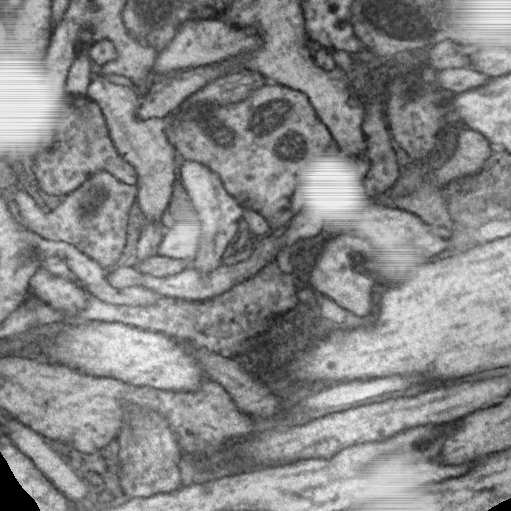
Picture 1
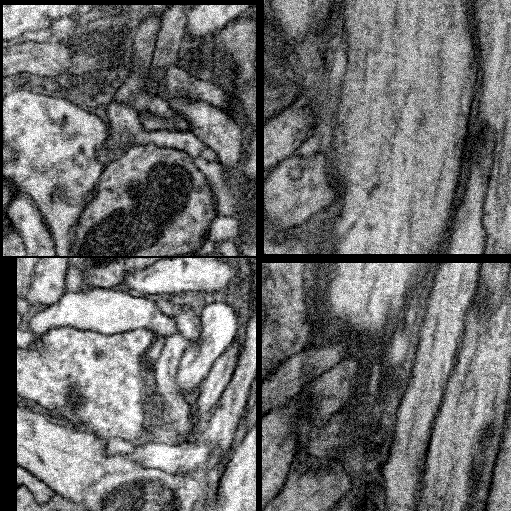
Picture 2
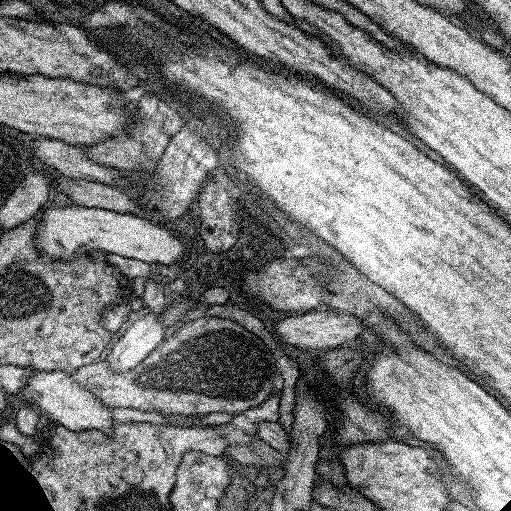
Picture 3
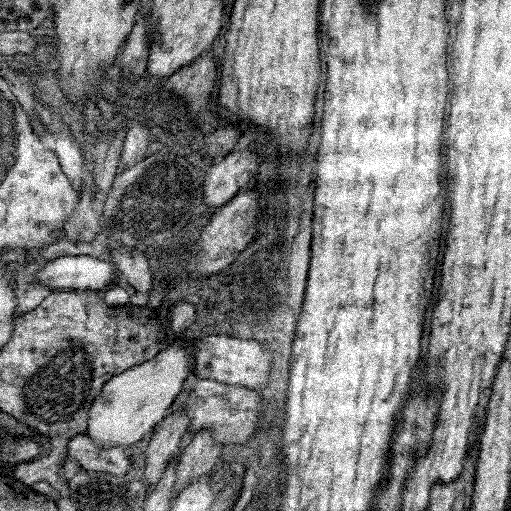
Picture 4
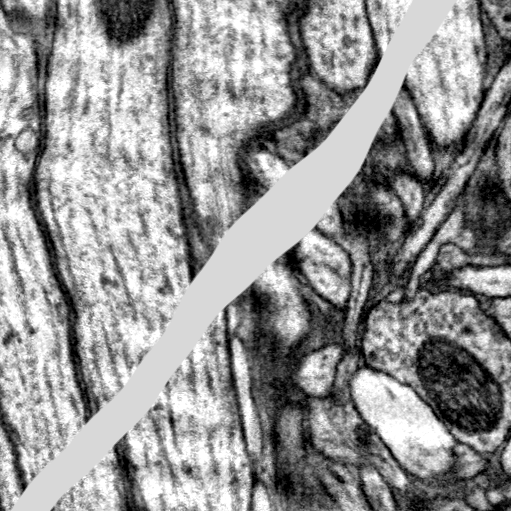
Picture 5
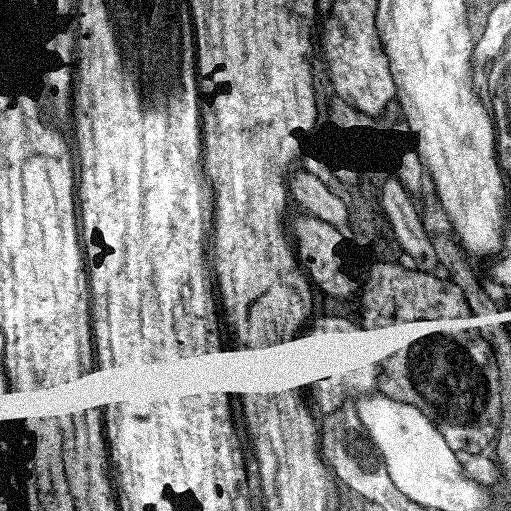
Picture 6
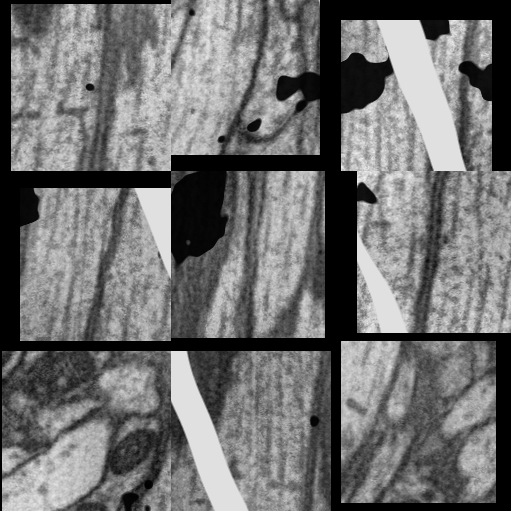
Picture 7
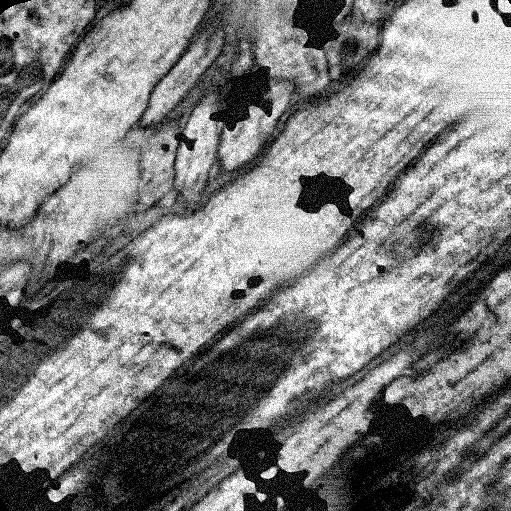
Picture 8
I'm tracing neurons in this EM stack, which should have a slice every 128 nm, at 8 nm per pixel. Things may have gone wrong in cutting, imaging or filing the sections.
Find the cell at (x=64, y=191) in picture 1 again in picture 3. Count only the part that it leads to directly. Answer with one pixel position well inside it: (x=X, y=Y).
(x=62, y=333)

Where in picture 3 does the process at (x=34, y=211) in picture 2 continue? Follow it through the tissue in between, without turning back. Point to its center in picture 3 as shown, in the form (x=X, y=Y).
(x=63, y=399)

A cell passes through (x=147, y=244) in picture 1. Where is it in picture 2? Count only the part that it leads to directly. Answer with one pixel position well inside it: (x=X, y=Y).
(x=188, y=325)

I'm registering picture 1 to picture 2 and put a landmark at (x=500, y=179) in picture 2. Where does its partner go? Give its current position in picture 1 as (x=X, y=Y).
(x=428, y=434)

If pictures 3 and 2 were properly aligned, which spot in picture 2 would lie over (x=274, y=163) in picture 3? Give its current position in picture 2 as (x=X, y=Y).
(x=338, y=316)

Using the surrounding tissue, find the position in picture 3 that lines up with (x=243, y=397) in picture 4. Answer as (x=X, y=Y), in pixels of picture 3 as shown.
(x=149, y=162)

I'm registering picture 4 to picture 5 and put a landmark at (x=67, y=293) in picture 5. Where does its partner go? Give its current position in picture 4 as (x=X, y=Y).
(x=419, y=310)

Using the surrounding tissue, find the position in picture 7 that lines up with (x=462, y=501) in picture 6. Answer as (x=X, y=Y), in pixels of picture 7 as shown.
(x=42, y=494)

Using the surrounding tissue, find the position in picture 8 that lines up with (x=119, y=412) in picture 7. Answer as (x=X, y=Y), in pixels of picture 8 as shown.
(x=308, y=74)

